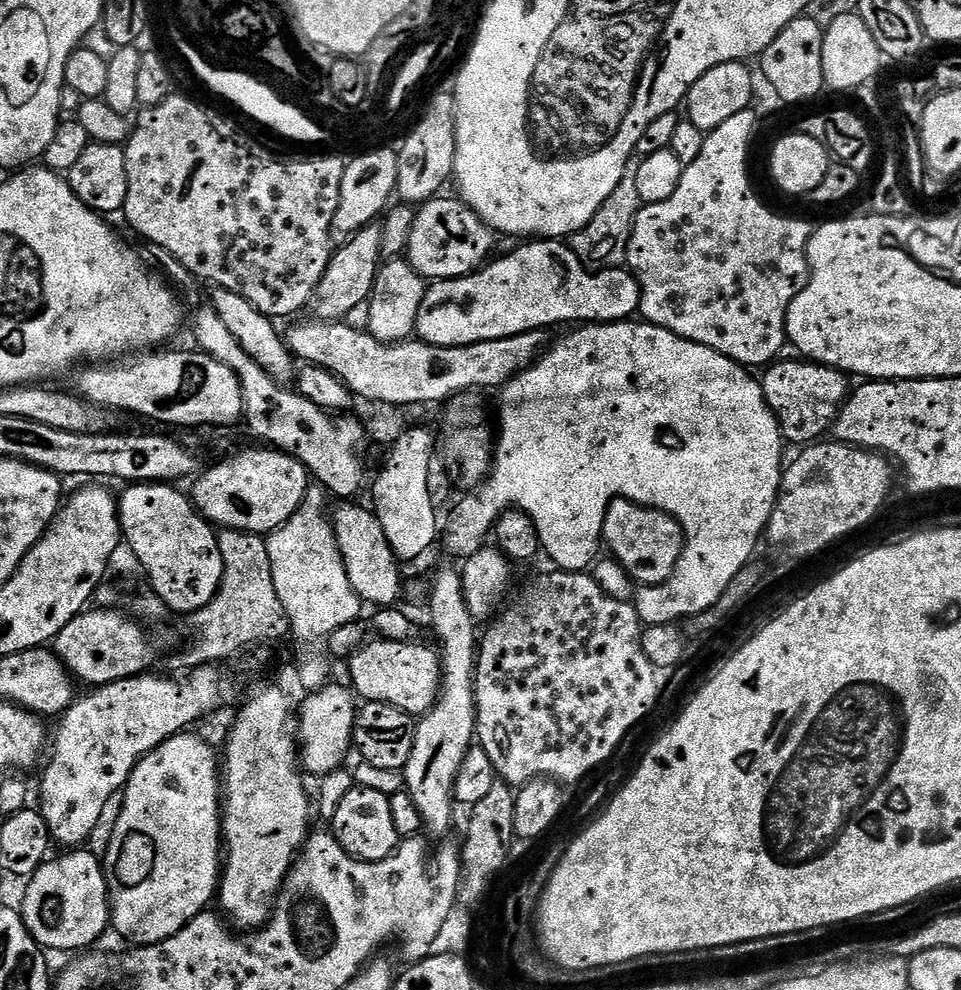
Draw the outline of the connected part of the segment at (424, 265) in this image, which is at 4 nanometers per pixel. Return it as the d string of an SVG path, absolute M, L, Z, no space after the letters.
M433 198L419 205L408 239L406 259L412 269L428 282L462 278L483 268L489 263L497 240L492 229L486 227L482 218L478 218L476 211L463 200L444 199Z

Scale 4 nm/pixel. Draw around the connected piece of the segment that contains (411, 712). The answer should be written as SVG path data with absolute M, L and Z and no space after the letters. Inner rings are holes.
M369 639L350 657L351 687L355 695L361 701L389 704L410 717L423 718L435 706L436 697L440 694L442 660L437 649L435 652L424 644L416 644L417 642L375 639Z

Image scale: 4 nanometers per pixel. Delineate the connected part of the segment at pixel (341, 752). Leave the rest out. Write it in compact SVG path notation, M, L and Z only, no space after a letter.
M329 686L321 692L311 693L301 708L299 705L298 748L302 753L302 768L305 773L313 772L319 778L327 778L340 770L336 768L342 767L348 751L353 751L352 731L356 725L358 704L353 693L345 688Z

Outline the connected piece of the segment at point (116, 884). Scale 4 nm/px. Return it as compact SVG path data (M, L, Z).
M181 734L162 742L153 752L148 752L136 763L127 784L122 789L124 801L120 804L120 813L116 816L116 825L112 828L112 837L108 840L108 853L103 853L104 876L108 880L108 903L112 906L111 927L116 928L120 936L125 936L136 946L157 944L182 930L198 913L205 911L213 903L220 887L222 871L222 772L218 767L218 752L211 748L200 736Z

